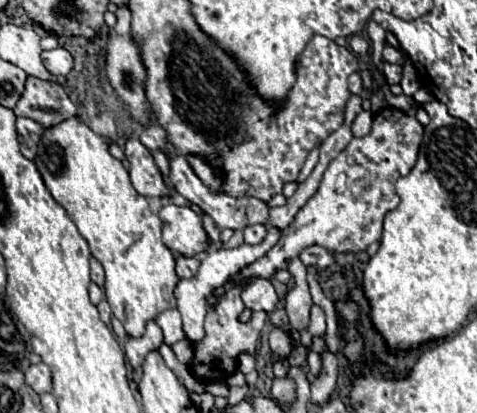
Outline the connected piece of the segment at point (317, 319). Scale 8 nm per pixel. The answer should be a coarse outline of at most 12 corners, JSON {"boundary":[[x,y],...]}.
{"boundary":[[312,305],[308,331],[302,331],[302,345],[310,347],[314,335],[326,333],[324,311]]}

